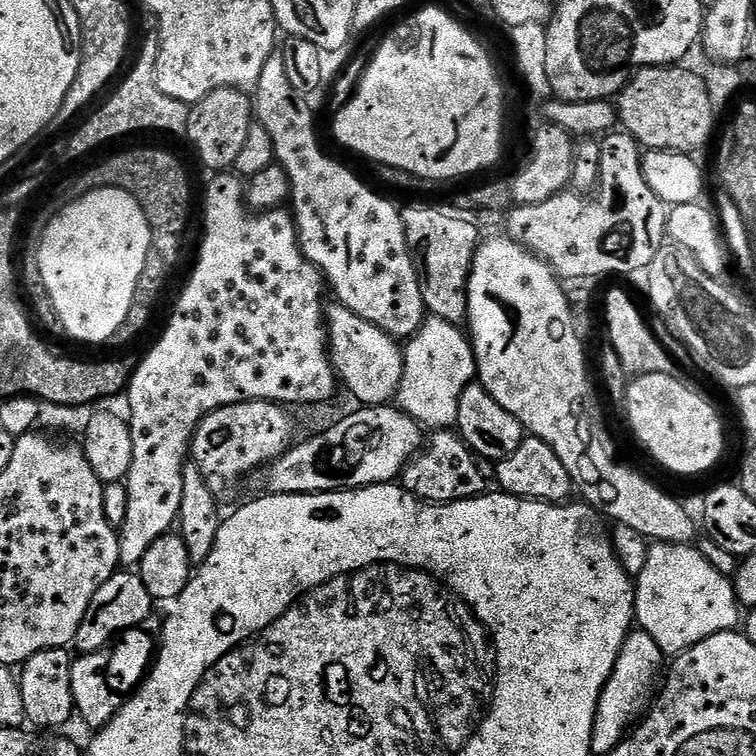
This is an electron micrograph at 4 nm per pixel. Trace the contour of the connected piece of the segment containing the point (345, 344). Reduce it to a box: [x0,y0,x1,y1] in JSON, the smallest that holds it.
[326,302,404,406]

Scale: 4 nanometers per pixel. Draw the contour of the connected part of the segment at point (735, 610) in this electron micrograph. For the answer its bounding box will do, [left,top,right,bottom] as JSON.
[634,543,742,658]

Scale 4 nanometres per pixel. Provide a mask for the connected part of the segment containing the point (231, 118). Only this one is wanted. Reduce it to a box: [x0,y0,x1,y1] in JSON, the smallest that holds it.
[187,88,254,170]

